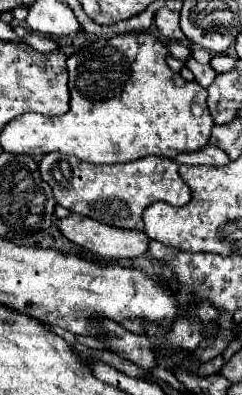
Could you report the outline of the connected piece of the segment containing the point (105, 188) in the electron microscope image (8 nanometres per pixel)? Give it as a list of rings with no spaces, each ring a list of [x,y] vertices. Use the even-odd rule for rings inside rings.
[[[50,152],[40,160],[40,174],[42,180],[52,186],[56,202],[70,212],[78,212],[124,230],[140,230],[144,208],[158,200],[172,206],[184,206],[192,198],[190,188],[178,176],[178,164],[160,156],[146,156],[128,164],[98,166],[82,162],[74,156]]]

